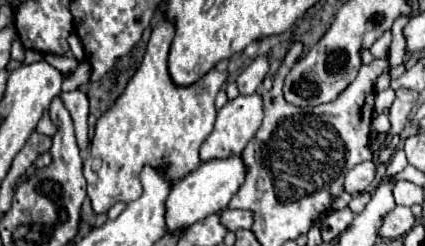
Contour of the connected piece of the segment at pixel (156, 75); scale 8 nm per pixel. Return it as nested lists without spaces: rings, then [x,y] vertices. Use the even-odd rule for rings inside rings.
[[[163,18],[153,26],[145,56],[137,72],[127,80],[123,92],[97,120],[95,136],[91,140],[89,154],[83,162],[87,196],[91,198],[93,210],[97,214],[107,212],[117,202],[127,204],[137,200],[141,196],[139,172],[147,164],[163,168],[167,178],[173,182],[185,178],[201,164],[199,146],[213,130],[215,96],[229,74],[227,70],[213,68],[191,86],[175,86],[167,68],[167,56],[173,36],[173,20]],[[97,158],[101,164],[99,170]]]

